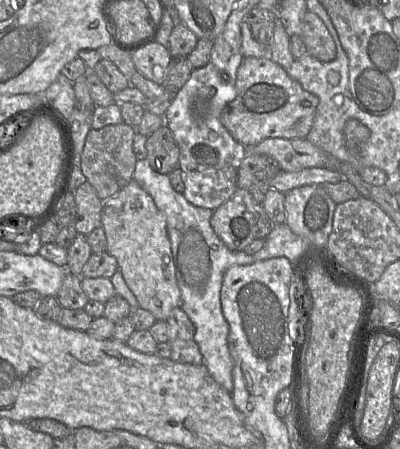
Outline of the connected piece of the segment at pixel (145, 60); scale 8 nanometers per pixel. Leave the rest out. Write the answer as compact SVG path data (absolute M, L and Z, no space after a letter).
M152 41L134 51L132 59L137 72L156 84L164 84L172 59L166 46Z

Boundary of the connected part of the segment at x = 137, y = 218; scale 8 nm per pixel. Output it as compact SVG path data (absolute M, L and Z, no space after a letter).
M132 179L114 196L102 200L101 226L107 240L107 252L118 263L128 288L135 295L139 307L151 312L156 320L166 320L171 311L182 307L181 292L176 280L171 243L167 233L166 217L155 205L152 197Z

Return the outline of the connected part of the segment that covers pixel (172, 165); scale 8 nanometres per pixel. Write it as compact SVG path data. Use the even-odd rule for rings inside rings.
M166 124L147 137L146 151L146 159L155 172L170 174L179 168L180 149Z

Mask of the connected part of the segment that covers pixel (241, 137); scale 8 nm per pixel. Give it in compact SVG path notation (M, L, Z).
M245 57L236 76L236 98L221 113L221 123L245 147L267 138L306 138L310 132L319 99L304 90L288 72L270 57Z

